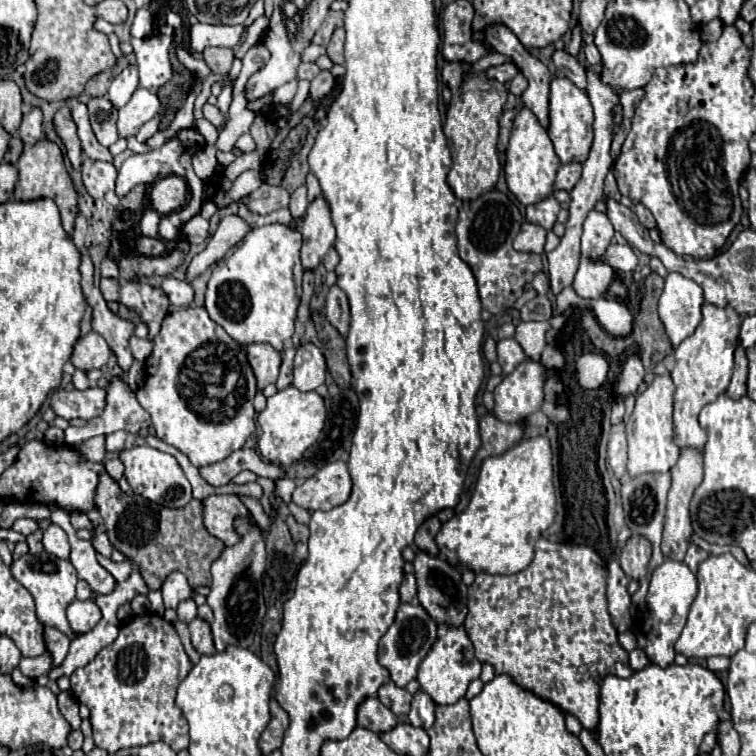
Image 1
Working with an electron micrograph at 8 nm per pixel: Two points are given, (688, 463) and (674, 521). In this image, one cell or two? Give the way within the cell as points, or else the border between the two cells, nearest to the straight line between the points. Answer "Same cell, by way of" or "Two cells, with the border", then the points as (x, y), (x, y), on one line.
Same cell, by way of (677, 492)

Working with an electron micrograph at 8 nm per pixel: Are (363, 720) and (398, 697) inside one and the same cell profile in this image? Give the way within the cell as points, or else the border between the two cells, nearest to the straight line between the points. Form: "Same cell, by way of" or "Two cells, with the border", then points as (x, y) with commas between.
Two cells, with the border (377, 695), (379, 697), (379, 700), (387, 708), (389, 708), (389, 710), (392, 710), (398, 717), (402, 719)

